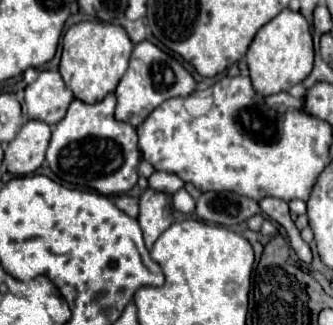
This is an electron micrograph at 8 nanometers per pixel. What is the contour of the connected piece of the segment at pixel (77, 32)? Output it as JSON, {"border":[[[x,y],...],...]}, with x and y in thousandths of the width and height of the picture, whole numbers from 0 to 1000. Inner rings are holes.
{"border":[[[243,65],[207,83],[186,123],[189,157],[177,225],[195,262],[219,280],[225,305],[255,317],[291,317],[321,286],[345,280],[399,157],[399,132],[369,83],[306,65]]]}

